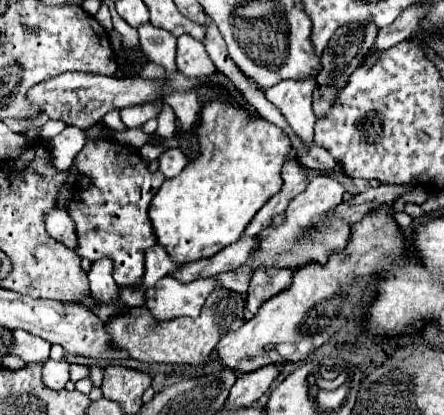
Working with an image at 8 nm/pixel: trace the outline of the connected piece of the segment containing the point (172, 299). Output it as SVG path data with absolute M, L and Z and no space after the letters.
M162 277L154 289L146 293L146 307L158 321L174 317L198 317L206 297L216 289L216 277L202 277L182 285L174 277Z

